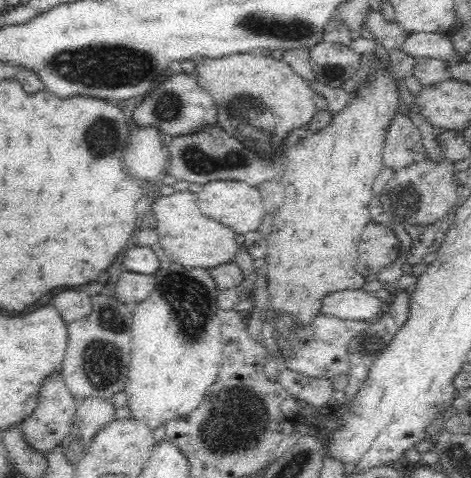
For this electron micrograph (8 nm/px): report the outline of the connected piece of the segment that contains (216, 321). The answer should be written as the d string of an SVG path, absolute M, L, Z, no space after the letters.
M172 262L162 266L153 275L154 288L148 298L137 304L133 313L132 362L125 384L130 416L138 422L145 421L154 431L170 420L186 418L200 402L211 384L216 382L223 363L222 323L217 315L217 298L220 288L206 268L188 268Z

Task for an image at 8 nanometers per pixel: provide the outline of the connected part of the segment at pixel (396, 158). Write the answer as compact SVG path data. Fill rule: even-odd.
M396 112L387 128L383 146L383 165L394 172L425 158L423 138L409 116Z

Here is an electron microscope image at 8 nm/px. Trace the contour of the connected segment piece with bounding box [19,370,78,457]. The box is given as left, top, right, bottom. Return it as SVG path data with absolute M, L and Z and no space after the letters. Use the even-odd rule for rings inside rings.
M54 370L44 382L42 382L42 388L40 388L40 396L38 396L38 404L36 408L26 420L23 420L20 424L20 430L22 431L24 440L28 446L31 446L38 454L50 454L54 450L56 444L60 444L66 435L71 431L74 416L77 411L78 402L70 394L67 389L65 380L61 377L58 370Z

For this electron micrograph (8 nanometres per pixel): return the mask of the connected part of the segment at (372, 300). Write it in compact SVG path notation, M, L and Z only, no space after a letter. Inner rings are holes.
M363 289L340 290L322 298L320 312L349 322L372 322L381 315L385 305L373 292Z

